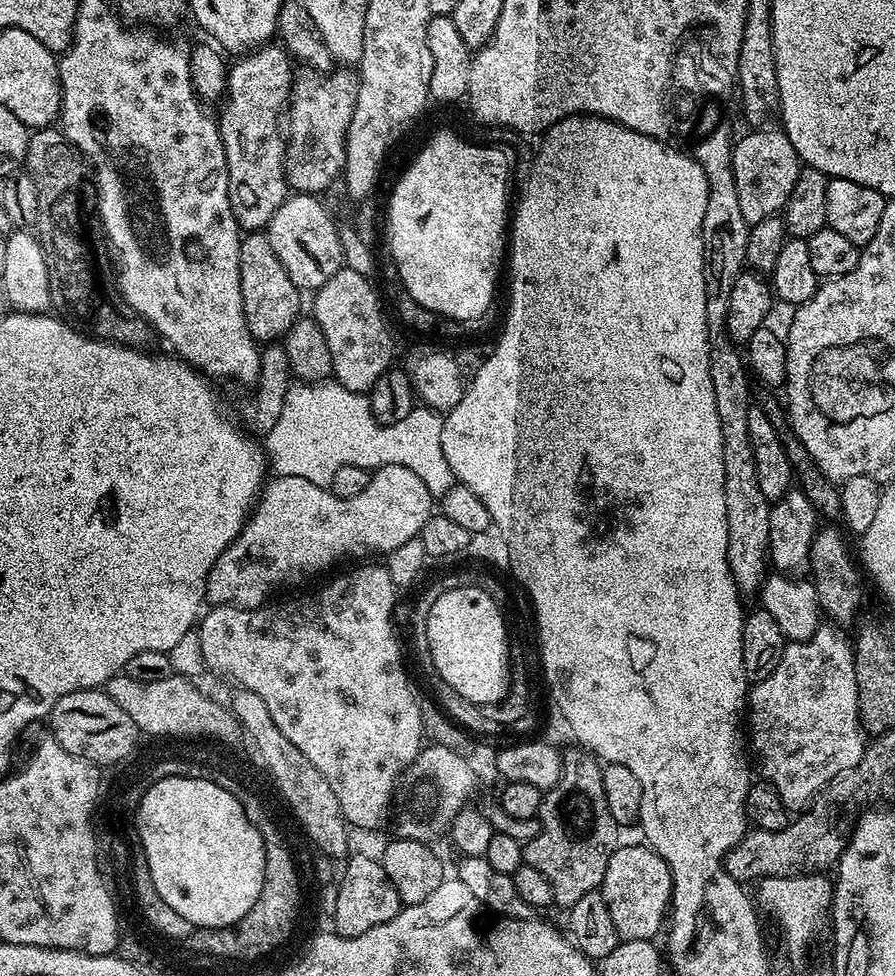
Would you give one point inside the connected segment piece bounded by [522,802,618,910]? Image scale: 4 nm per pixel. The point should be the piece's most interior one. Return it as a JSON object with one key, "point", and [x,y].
{"point":[574,863]}

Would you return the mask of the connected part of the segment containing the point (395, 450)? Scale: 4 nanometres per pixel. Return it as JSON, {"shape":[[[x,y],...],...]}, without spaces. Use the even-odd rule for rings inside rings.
{"shape":[[[296,382],[288,389],[285,406],[277,424],[267,433],[267,455],[270,457],[270,468],[279,476],[306,478],[318,487],[328,488],[334,474],[342,466],[353,464],[361,470],[377,470],[387,464],[397,464],[412,470],[425,483],[426,490],[433,498],[439,498],[450,490],[454,477],[446,462],[446,454],[442,454],[443,419],[427,406],[416,406],[402,422],[380,424],[372,413],[372,402],[367,395],[346,390],[346,386],[335,382]]]}

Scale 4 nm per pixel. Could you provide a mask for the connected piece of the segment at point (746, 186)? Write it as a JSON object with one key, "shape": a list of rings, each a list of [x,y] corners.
{"shape":[[[772,130],[749,131],[747,133],[749,136],[744,136],[741,140],[735,141],[732,151],[732,169],[738,190],[738,206],[742,210],[742,218],[746,218],[749,226],[783,213],[784,206],[787,204],[802,171],[801,158],[794,150],[794,146],[786,133],[782,130],[768,131]]]}

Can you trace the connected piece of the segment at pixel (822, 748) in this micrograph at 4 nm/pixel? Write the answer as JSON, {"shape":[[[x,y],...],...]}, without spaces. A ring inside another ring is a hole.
{"shape":[[[821,623],[820,629],[808,640],[785,643],[782,662],[765,680],[751,685],[746,701],[746,716],[752,719],[750,748],[760,759],[763,779],[775,788],[790,810],[803,810],[840,772],[850,770],[864,756],[866,733],[860,723],[858,682],[854,674],[856,657],[851,643],[844,641],[839,627]]]}

